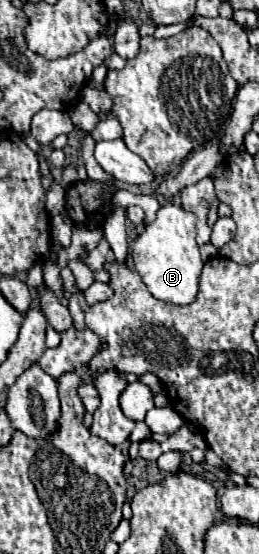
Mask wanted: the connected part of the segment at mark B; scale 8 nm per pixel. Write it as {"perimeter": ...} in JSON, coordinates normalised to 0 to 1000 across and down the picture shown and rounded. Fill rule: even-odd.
{"perimeter":[[[664,366],[618,374],[602,399],[517,435],[510,468],[556,514],[602,540],[664,551],[734,551],[764,532],[764,504],[788,482],[757,439],[757,388]]]}

